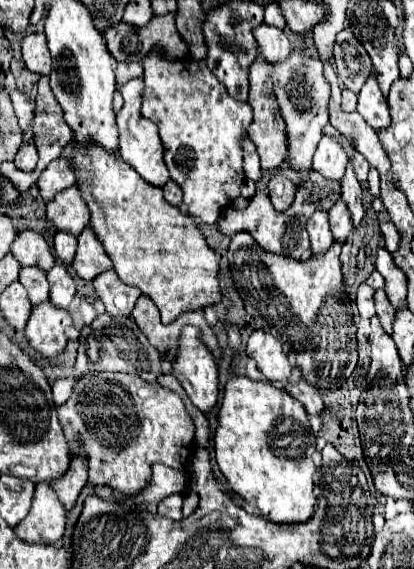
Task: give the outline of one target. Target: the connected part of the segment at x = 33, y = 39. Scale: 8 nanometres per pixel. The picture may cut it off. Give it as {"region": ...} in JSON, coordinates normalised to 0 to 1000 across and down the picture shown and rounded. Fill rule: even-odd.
{"region":[[[104,56],[60,63],[51,88],[56,88],[56,105],[75,127],[89,127],[89,130],[123,127],[123,95],[118,95],[114,70],[109,70]]]}

